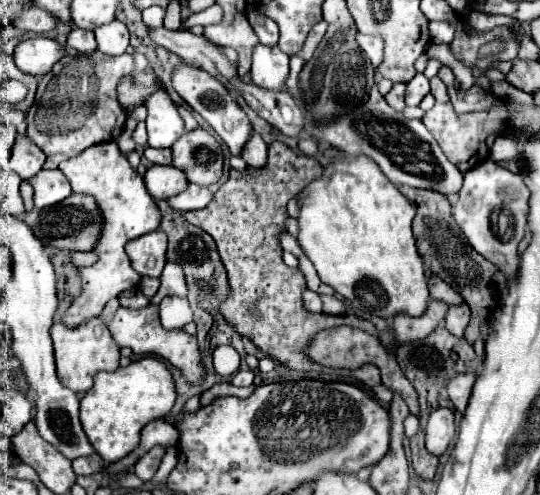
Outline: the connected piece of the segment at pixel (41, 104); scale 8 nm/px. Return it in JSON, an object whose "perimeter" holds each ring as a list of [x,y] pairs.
{"perimeter":[[[100,50],[94,54],[66,54],[42,76],[34,106],[26,112],[26,136],[46,154],[44,168],[58,168],[60,162],[76,158],[82,150],[120,136],[126,110],[118,102],[116,86],[122,78],[132,78],[138,86],[158,84],[158,76],[150,66],[136,70],[132,54],[106,58]]]}

